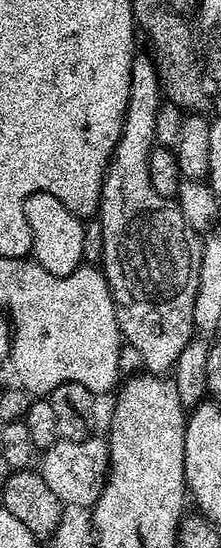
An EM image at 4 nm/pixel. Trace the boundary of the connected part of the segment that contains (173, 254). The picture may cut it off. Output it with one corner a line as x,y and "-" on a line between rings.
136,53
131,65
129,104
125,112
123,131
111,163
107,165
97,215
103,233
101,269
109,284
111,299
115,301
119,330
129,346
140,354
142,365
151,369
148,371
155,376
174,371
175,362
195,336
193,306
199,288
203,251
203,238
190,226
178,201
161,196
161,192
157,192
157,188
153,188
153,183
149,180
149,156
151,149
157,145
157,112
164,101
154,60
146,53

